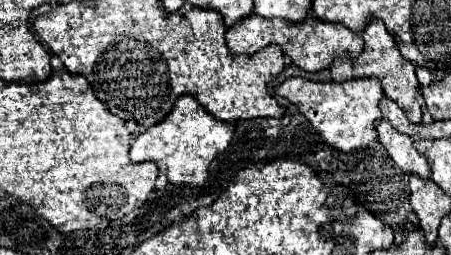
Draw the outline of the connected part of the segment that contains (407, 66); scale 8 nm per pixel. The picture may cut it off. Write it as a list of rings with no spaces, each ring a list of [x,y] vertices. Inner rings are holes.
[[[371,19],[367,27],[361,31],[361,37],[365,41],[365,47],[357,59],[335,59],[331,63],[331,79],[335,83],[343,83],[349,79],[361,79],[361,77],[377,77],[383,85],[383,91],[389,99],[393,99],[413,123],[421,123],[421,87],[415,75],[415,67],[411,61],[405,61],[403,55],[397,49],[395,39],[385,31],[385,23],[381,19]]]

